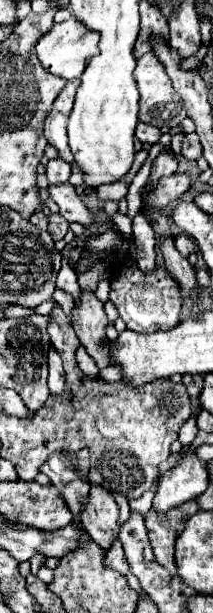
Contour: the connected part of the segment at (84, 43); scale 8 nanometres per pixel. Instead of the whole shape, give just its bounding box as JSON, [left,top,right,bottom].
[37,17,99,79]

